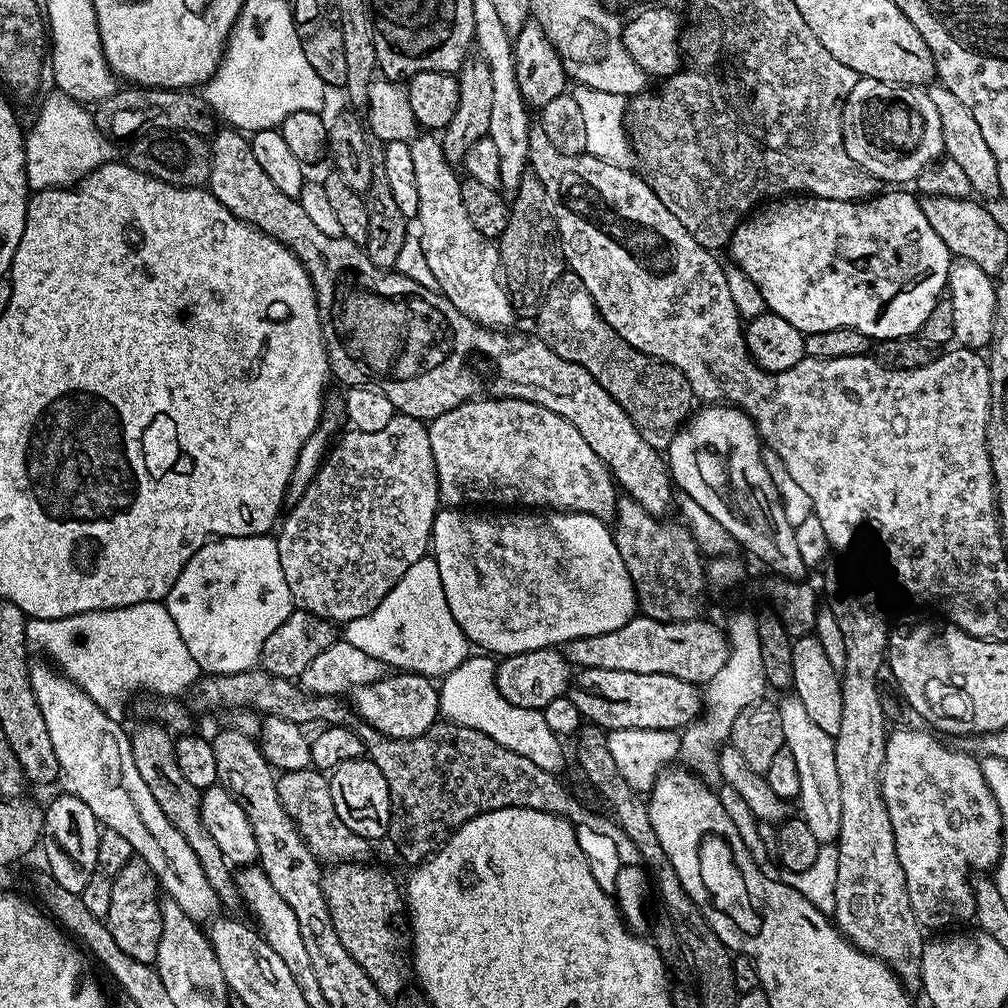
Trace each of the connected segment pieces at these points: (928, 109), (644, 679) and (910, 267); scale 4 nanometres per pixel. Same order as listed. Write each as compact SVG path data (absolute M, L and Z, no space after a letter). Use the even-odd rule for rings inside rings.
M860 78L844 104L844 149L859 168L865 168L885 185L904 186L907 180L908 183L915 181L927 164L934 164L945 155L942 118L938 118L938 110L923 87L887 84L878 82L878 78Z
M582 668L571 677L566 695L573 700L585 721L605 730L683 730L702 712L701 689L670 674L634 674L630 670Z
M888 190L888 193L885 191L867 200L831 200L811 194L789 194L783 198L773 199L757 207L751 214L745 215L734 230L730 241L731 263L740 268L746 274L746 278L754 282L754 286L758 286L764 299L764 307L769 313L780 315L803 334L825 332L835 328L857 328L876 342L917 335L920 327L926 322L926 318L930 318L930 310L934 310L941 296L945 295L948 286L948 270L954 263L954 257L949 252L946 242L942 242L942 238L934 234L930 222L926 222L926 214L922 214L920 200L911 191L910 193L904 191L908 190Z

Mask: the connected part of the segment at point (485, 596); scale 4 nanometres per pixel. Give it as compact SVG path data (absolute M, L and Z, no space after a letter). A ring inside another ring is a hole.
M451 506L441 507L432 523L432 539L430 555L438 566L438 574L442 578L442 590L446 594L446 602L450 606L450 614L458 622L469 645L478 647L488 654L503 658L522 654L539 648L563 646L569 640L606 634L610 630L618 630L626 626L632 617L637 615L638 605L634 582L630 582L630 574L626 574L626 562L622 562L622 554L618 554L618 546L613 529L605 521L599 520L585 512L558 512L555 510L512 510L509 516L471 516L471 511L461 510Z

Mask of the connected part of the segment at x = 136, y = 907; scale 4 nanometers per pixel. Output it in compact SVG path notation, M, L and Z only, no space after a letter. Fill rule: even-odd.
M139 858L132 859L112 877L112 901L106 921L108 929L114 934L119 949L143 964L152 964L158 954L158 938L162 938L161 899L162 890L156 883L156 875Z

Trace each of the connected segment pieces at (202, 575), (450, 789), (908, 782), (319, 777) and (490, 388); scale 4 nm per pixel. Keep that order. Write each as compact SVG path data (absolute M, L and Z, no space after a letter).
M268 534L222 536L203 544L190 562L186 562L182 574L178 574L174 586L168 591L166 605L201 673L214 676L249 672L257 667L266 638L270 638L270 634L274 634L294 610L290 586L286 586L286 574L282 574L278 546Z
M437 722L430 726L428 732L424 732L418 738L406 738L399 740L398 738L390 738L384 736L378 730L374 730L367 723L361 723L358 731L360 739L364 741L364 750L367 759L374 762L374 766L378 766L378 770L382 770L382 778L386 778L386 786L390 790L390 806L392 813L390 814L390 822L388 823L387 839L392 840L392 844L396 847L396 852L402 859L408 863L408 866L419 866L424 863L428 857L435 854L439 848L448 841L452 835L458 831L466 822L470 822L476 816L481 816L483 812L490 810L502 810L503 808L529 808L530 810L542 810L543 812L554 814L562 817L564 820L572 824L575 830L575 837L578 838L578 846L581 847L582 852L586 854L587 864L590 866L591 874L594 876L595 882L608 895L613 895L615 890L615 876L618 869L618 861L616 862L616 850L618 842L612 835L617 835L618 829L615 821L598 814L596 811L588 808L584 803L580 802L558 779L555 773L542 770L542 766L534 766L534 762L530 762L530 758L522 758L522 754L514 754L514 750L506 749L502 745L496 744L494 738L487 737L486 734L480 733L478 730L468 729L466 726L452 724L449 722Z
M900 726L889 735L886 742L886 754L884 755L884 773L880 776L880 789L884 795L884 805L890 818L890 826L896 835L896 849L898 850L898 862L902 862L902 870L906 874L908 883L908 893L910 902L914 906L914 914L920 919L921 925L925 929L940 928L936 930L948 930L953 926L960 926L963 920L971 921L976 914L976 903L972 893L972 880L968 871L971 868L980 868L976 870L992 870L1000 860L1002 846L1006 843L1006 829L1002 826L1002 814L1000 813L1000 803L996 801L996 796L990 790L986 778L980 769L980 760L975 755L969 754L963 750L955 752L952 748L947 748L943 744L939 735L917 726Z
M313 767L294 770L293 772L281 771L279 773L276 789L278 802L282 802L282 810L290 814L302 838L310 846L317 860L321 862L356 862L359 861L368 848L369 841L363 840L342 818L338 818L338 810L334 810L334 797L330 795L328 776L323 771Z
M224 126L221 129L221 132L213 140L210 140L210 170L208 171L206 187L209 192L214 194L214 198L218 198L218 202L222 202L222 206L226 206L226 210L230 210L230 214L234 214L242 222L254 226L260 232L265 232L270 238L282 242L282 246L290 249L302 262L302 266L308 271L308 276L314 286L314 294L320 311L320 332L324 336L324 345L328 351L328 367L335 379L337 376L348 388L373 384L378 390L382 390L386 394L386 398L390 398L390 402L395 406L399 415L409 416L415 420L425 422L437 420L439 416L446 414L446 410L454 410L459 404L465 404L467 400L477 398L529 400L538 406L546 406L546 410L554 410L554 414L566 418L566 422L570 422L574 426L574 430L578 430L578 434L582 434L582 438L586 438L586 446L590 446L590 450L594 450L594 454L598 454L598 458L612 473L612 478L617 485L623 491L624 488L628 491L625 492L627 499L638 502L638 506L642 506L642 510L646 510L651 516L663 517L665 515L664 511L671 506L672 492L674 493L674 485L665 457L654 446L650 446L650 442L646 442L646 438L642 438L642 434L638 434L638 426L634 426L634 422L630 422L630 414L626 414L626 410L622 410L622 406L618 406L618 402L614 402L614 398L610 398L610 394L606 394L606 390L602 390L598 378L594 378L594 374L590 374L590 370L554 354L554 350L550 350L550 346L546 346L544 341L535 334L523 336L520 332L512 332L513 330L493 330L477 324L475 320L471 320L469 316L462 314L462 310L458 310L458 306L449 302L439 290L418 286L418 282L410 282L410 278L406 278L401 272L374 266L374 262L370 262L370 258L365 254L363 247L350 242L344 236L322 234L322 230L318 230L318 226L314 226L314 221L306 215L306 210L302 210L299 199L295 196L282 194L282 190L278 190L278 186L274 186L274 182L270 182L266 170L262 170L262 166L258 166L258 161L254 159L249 137L231 126Z

